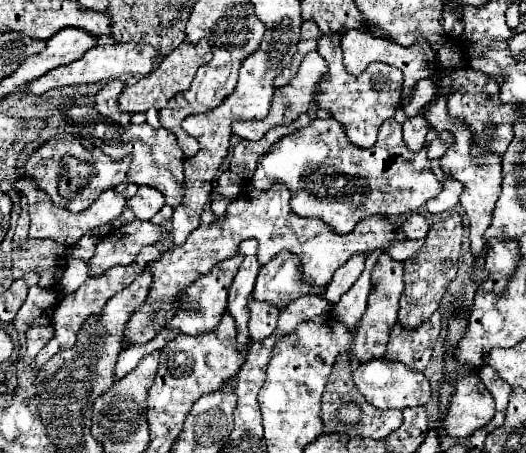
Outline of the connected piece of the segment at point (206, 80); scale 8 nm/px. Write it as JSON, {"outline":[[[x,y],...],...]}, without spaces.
{"outline":[[[213,47],[211,53],[213,53],[213,59],[211,63],[207,63],[205,67],[199,67],[189,91],[181,93],[181,95],[175,95],[165,109],[159,111],[159,121],[161,121],[161,127],[165,127],[167,131],[171,131],[175,137],[177,137],[177,143],[179,147],[183,149],[185,157],[193,157],[197,155],[199,151],[199,143],[187,135],[183,129],[181,129],[181,121],[187,117],[187,115],[197,115],[197,113],[207,113],[211,111],[213,107],[221,105],[223,99],[227,99],[235,85],[237,85],[237,73],[239,73],[239,67],[241,63],[255,51],[257,47]]]}

